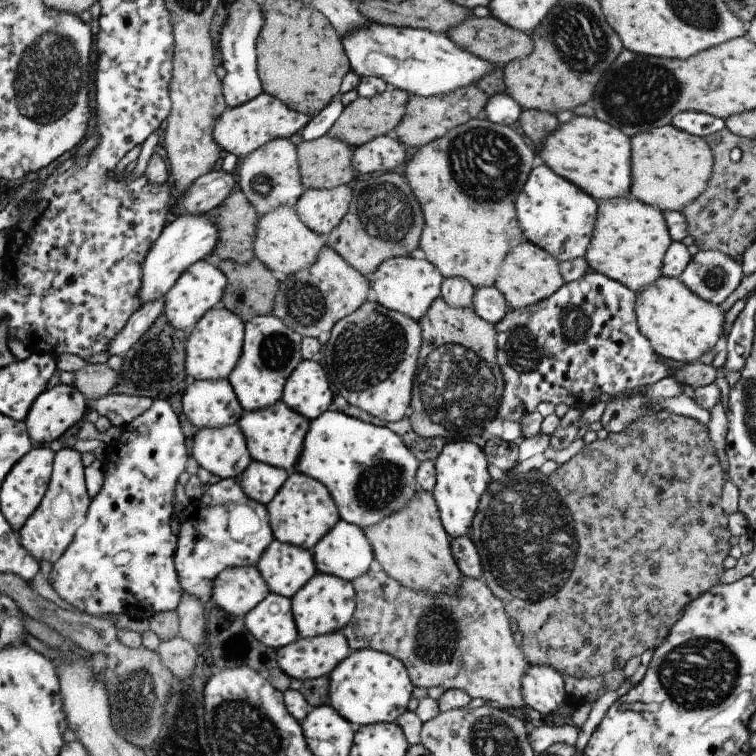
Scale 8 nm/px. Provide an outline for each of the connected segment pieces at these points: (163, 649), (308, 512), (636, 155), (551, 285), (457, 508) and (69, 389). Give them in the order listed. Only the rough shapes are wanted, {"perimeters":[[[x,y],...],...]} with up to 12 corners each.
{"perimeters":[[[179,634],[156,653],[175,681],[191,676],[199,651]],[[291,471],[266,504],[273,538],[312,546],[340,519],[328,490]],[[663,125],[629,137],[629,196],[679,211],[704,191],[704,138]],[[522,240],[492,286],[509,308],[547,298],[563,283],[558,261]],[[446,441],[430,490],[449,536],[467,535],[491,479],[470,441]],[[58,383],[34,398],[23,420],[40,445],[77,426],[85,397]]]}

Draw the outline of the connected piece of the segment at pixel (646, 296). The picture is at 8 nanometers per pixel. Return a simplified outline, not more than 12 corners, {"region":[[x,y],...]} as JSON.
{"region":[[659,275],[634,300],[639,332],[662,358],[693,363],[722,312]]}

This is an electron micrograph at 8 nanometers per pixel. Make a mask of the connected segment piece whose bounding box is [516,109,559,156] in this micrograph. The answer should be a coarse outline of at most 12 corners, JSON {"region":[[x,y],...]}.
{"region":[[522,109],[516,127],[536,156],[559,124],[554,115]]}

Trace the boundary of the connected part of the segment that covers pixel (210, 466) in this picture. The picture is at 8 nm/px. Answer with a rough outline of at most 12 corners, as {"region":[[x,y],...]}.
{"region":[[235,424],[198,428],[191,456],[221,479],[252,460]]}

